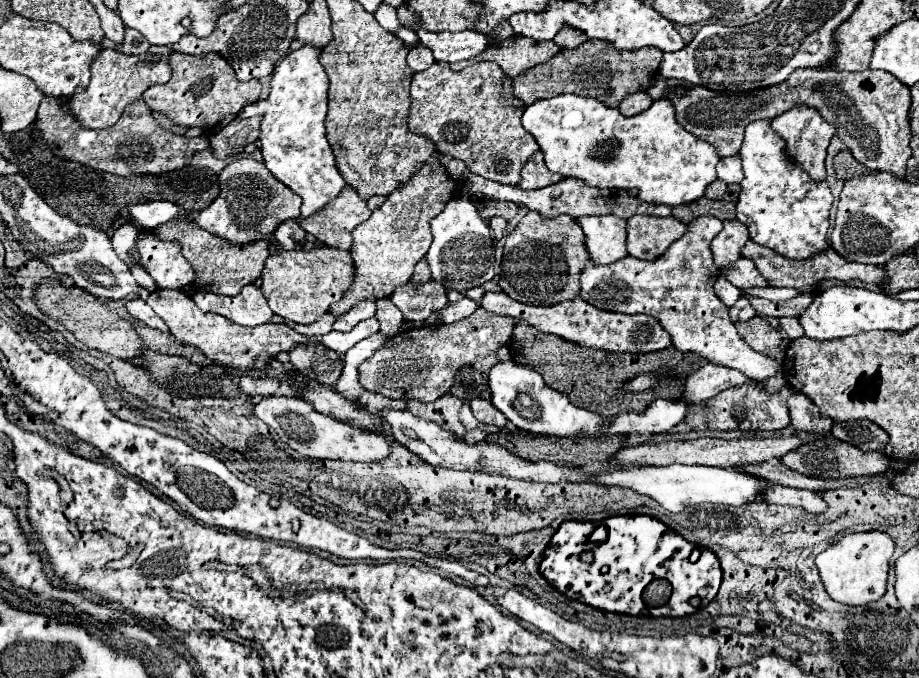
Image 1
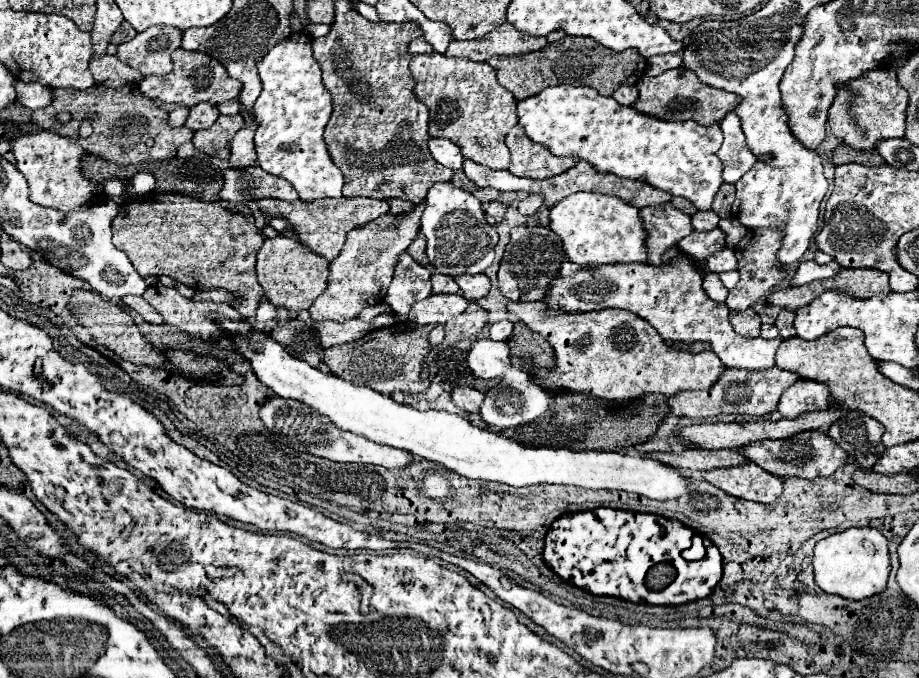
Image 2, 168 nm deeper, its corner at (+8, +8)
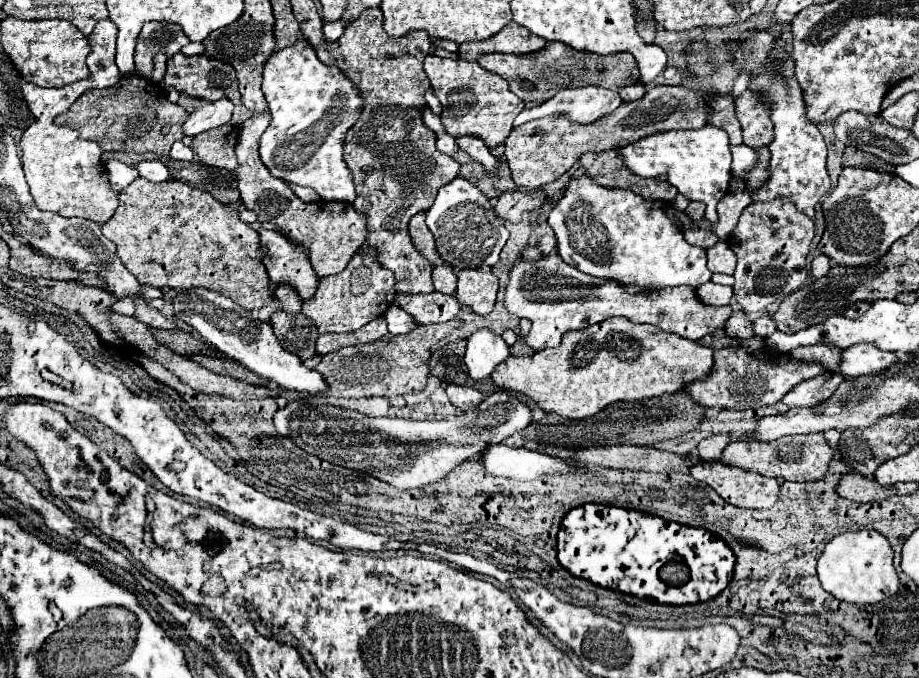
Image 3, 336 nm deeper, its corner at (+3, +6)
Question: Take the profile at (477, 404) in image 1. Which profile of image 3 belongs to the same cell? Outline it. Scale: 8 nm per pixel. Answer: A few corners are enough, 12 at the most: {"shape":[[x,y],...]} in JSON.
{"shape":[[447,386],[447,396],[463,412],[483,400],[479,390],[469,386]]}

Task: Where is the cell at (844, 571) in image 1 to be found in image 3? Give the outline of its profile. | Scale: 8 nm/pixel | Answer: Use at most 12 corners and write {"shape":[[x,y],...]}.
{"shape":[[877,530],[845,532],[817,562],[821,586],[851,604],[899,590]]}

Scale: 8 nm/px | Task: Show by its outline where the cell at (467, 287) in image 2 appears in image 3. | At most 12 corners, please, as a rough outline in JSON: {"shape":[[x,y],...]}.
{"shape":[[461,270],[457,300],[489,314],[497,300],[491,270]]}

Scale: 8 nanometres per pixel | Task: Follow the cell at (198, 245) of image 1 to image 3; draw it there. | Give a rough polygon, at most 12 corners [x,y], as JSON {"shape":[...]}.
{"shape":[[137,178],[103,226],[155,288],[273,300],[257,230],[211,194]]}

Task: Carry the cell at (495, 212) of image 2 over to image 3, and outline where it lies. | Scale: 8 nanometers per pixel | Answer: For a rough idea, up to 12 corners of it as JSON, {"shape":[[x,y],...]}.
{"shape":[[541,190],[505,192],[495,204],[499,220],[519,224],[521,214],[545,202]]}

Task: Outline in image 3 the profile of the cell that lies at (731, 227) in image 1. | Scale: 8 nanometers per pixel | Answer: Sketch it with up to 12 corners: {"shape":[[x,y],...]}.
{"shape":[[693,228],[685,232],[691,246],[709,250],[719,242],[713,230]]}

